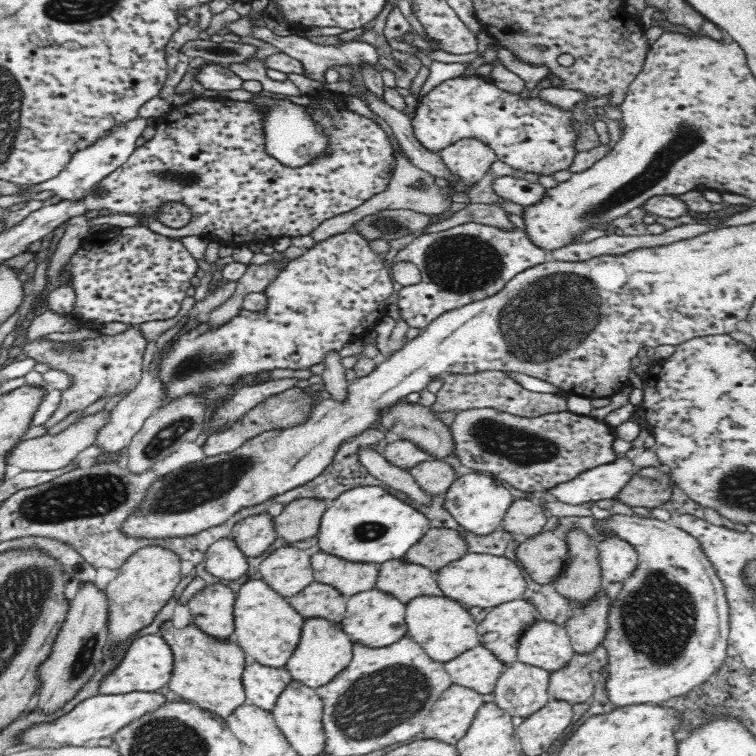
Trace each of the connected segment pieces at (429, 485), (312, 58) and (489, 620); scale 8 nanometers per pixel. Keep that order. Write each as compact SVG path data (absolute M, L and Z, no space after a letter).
M438 459L420 462L414 468L410 468L409 473L416 479L422 490L426 490L433 496L445 494L457 478L452 466Z
M256 26L254 28L254 36L273 44L276 48L280 48L282 52L288 54L288 56L299 60L303 64L306 78L321 82L323 85L326 83L324 74L332 66L362 66L362 64L369 64L376 67L378 62L380 62L378 49L366 41L344 41L344 43L338 45L322 45L316 44L298 33L290 36L280 36L272 32L267 26L262 26L262 28Z
M522 598L504 602L504 604L494 607L488 612L484 620L480 624L477 624L479 644L488 647L488 650L492 651L499 661L510 665L517 660L517 648L522 634L537 619L538 611L536 611L536 607L534 607L532 601Z

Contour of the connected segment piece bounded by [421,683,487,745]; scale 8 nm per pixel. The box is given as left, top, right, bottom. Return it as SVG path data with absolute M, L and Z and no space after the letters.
M452 683L440 694L432 712L424 719L421 737L456 745L486 701L485 695Z

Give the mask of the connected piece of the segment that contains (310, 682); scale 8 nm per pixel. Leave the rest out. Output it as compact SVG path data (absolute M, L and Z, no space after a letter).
M304 618L301 631L300 642L285 667L301 684L316 689L318 686L328 684L336 674L350 664L354 643L340 624L328 622L323 618Z

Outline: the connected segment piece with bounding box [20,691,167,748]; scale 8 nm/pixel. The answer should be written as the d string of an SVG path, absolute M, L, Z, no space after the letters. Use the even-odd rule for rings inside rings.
M157 691L92 696L92 698L86 698L80 704L76 704L68 714L64 714L60 718L55 715L52 722L40 722L40 724L32 724L30 728L26 728L20 734L21 748L24 746L37 747L44 742L65 742L70 746L82 746L87 740L94 742L100 738L116 734L120 728L142 718L144 714L154 712L160 706L164 706L166 700L166 697Z

